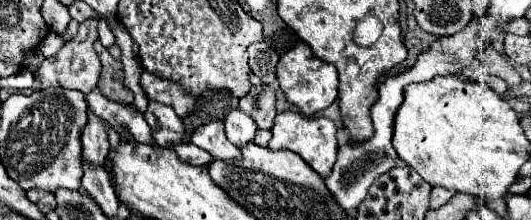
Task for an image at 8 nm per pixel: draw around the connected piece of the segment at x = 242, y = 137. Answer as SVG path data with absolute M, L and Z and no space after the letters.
M231 110L225 118L225 132L227 132L229 142L241 148L243 144L253 142L255 132L257 132L257 124L245 112Z

